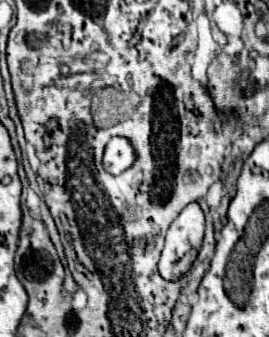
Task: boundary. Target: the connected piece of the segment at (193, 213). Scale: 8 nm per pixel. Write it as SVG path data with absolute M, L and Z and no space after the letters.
M189 203L171 223L159 259L159 273L167 281L181 279L197 259L205 232L205 218L197 203Z

